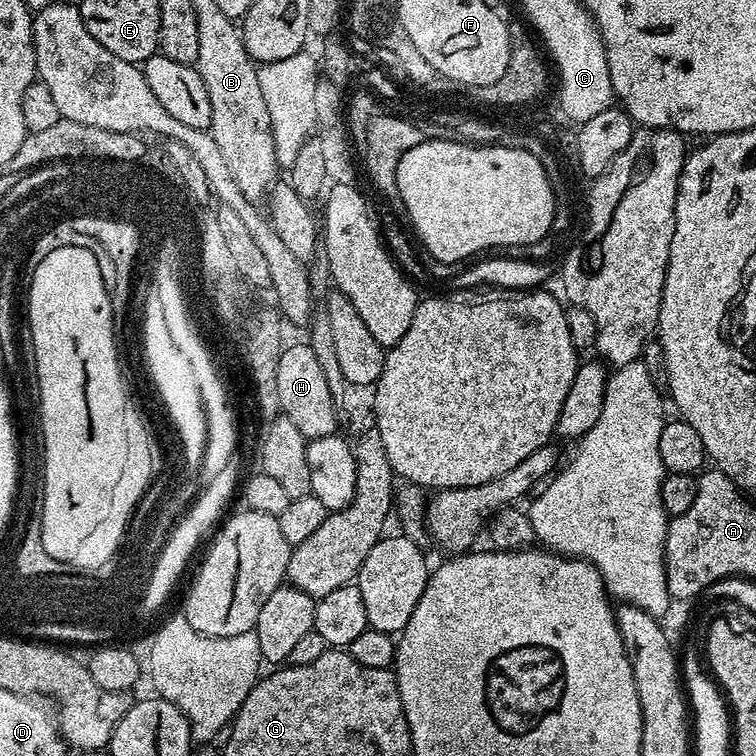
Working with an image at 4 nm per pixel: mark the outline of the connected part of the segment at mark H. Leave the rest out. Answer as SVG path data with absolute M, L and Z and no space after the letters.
M308 342L292 344L284 351L282 358L278 358L278 402L282 415L294 422L298 434L302 434L305 440L337 435L338 407L331 400L325 375Z

